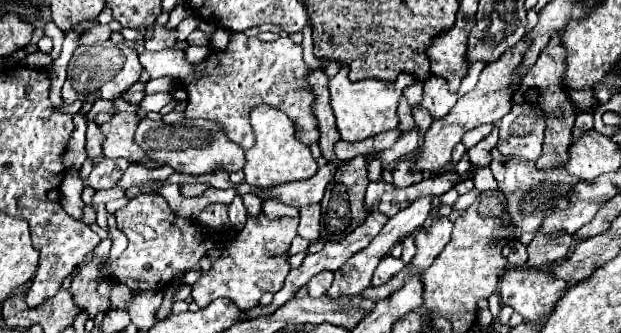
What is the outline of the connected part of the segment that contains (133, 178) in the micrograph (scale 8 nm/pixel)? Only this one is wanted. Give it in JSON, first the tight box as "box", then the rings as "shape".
{"box":[118,166,176,188],"shape":[[[128,166],[122,180],[118,182],[118,186],[122,186],[122,188],[140,186],[140,184],[150,182],[150,180],[164,180],[164,178],[168,178],[172,174],[176,174],[176,170],[172,166],[164,166],[160,170],[140,170],[140,166]]]}

